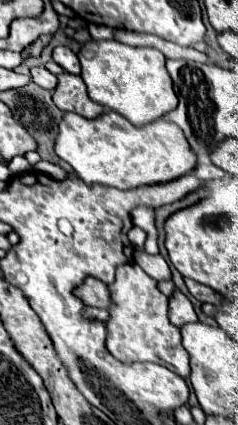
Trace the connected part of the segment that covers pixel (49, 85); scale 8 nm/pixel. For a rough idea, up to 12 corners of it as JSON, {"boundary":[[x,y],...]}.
{"boundary":[[42,65],[32,67],[34,83],[44,89],[58,85],[56,75]]}

